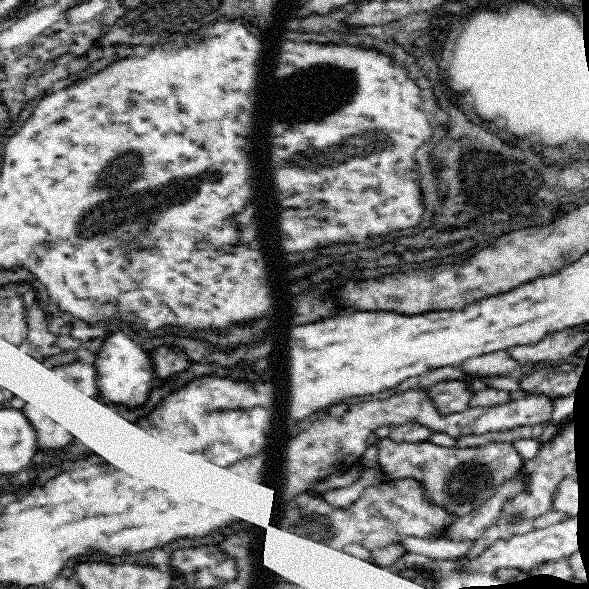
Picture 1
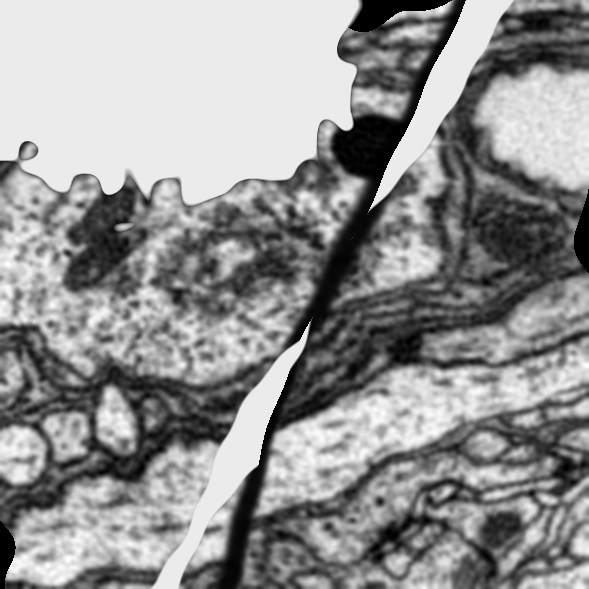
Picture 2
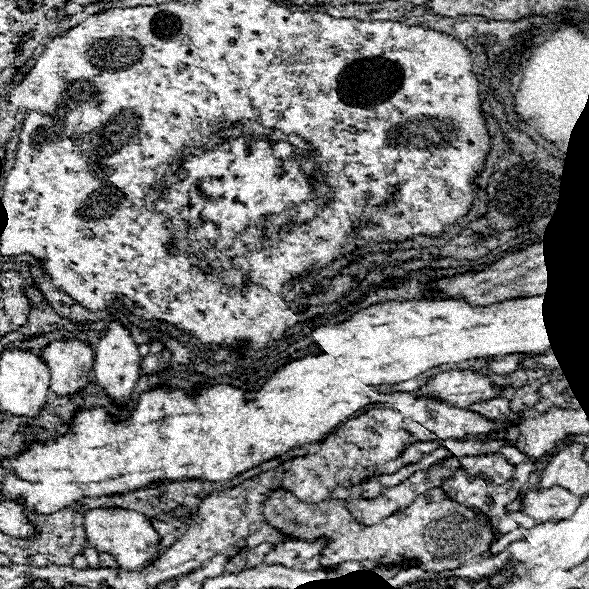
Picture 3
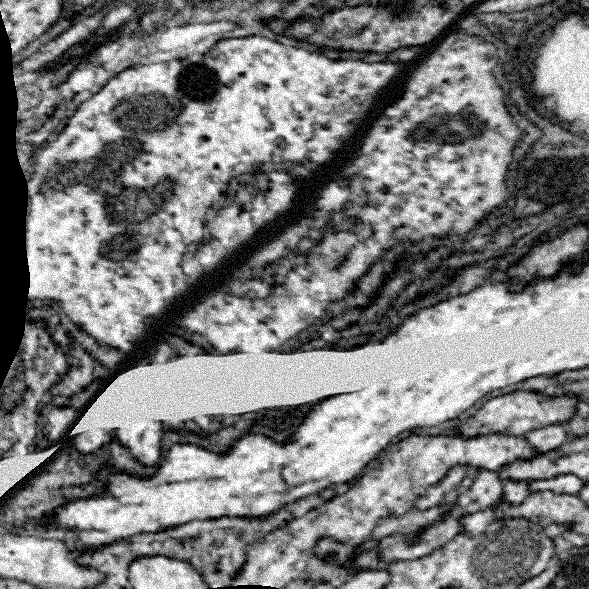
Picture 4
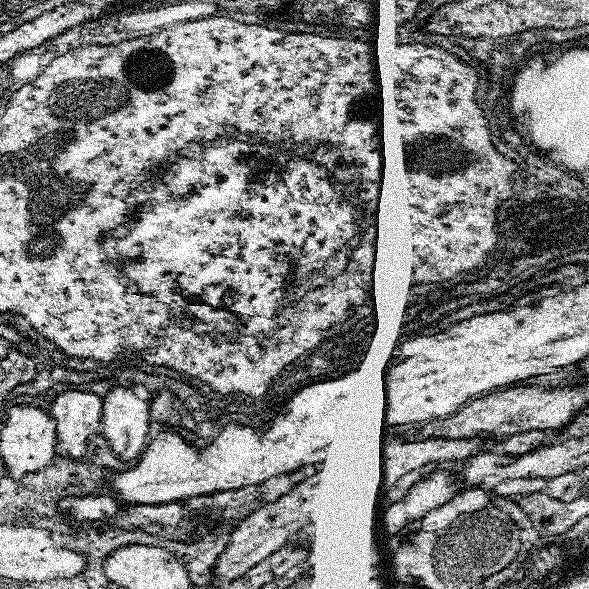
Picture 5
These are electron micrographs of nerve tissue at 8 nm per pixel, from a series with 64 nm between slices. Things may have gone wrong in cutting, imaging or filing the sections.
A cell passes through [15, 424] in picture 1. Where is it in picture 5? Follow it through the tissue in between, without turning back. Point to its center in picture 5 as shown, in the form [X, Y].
[28, 441]

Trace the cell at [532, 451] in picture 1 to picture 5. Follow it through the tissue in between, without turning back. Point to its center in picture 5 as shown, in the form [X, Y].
[509, 487]

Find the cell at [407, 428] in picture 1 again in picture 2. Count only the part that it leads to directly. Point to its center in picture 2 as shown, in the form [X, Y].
[441, 493]

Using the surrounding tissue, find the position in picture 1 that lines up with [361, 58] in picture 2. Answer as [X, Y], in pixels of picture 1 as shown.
[316, 10]

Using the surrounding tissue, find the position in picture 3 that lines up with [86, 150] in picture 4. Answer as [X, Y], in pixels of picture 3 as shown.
[46, 91]

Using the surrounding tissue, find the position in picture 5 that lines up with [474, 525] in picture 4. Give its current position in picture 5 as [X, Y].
[444, 516]

